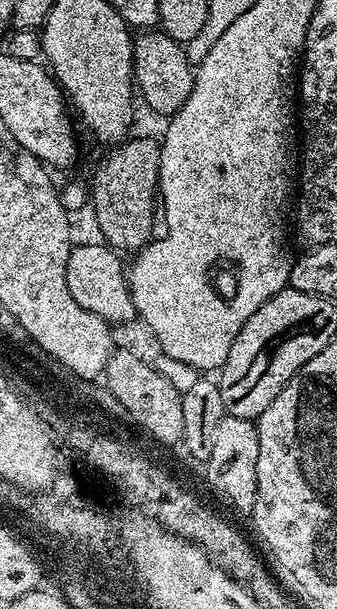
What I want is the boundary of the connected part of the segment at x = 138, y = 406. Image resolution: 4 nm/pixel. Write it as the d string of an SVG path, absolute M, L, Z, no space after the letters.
M117 348L114 349L109 363L105 366L103 382L109 385L114 400L146 430L141 429L150 439L158 438L161 442L180 443L182 441L182 391L173 387L173 382L167 375L160 374L153 366L148 366L139 355Z

